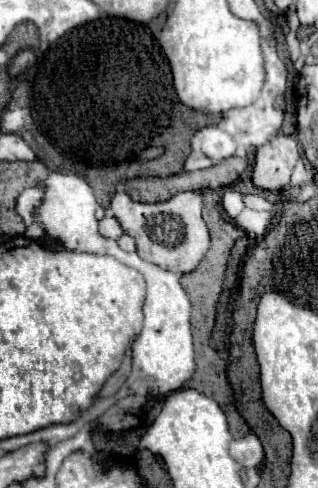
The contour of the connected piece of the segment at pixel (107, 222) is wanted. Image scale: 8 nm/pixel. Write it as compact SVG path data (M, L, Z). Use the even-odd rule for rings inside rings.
M108 213L102 221L100 221L100 235L106 239L118 239L124 231L120 229L120 223Z

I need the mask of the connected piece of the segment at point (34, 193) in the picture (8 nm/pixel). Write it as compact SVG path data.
M38 187L24 189L24 193L20 193L18 203L16 203L16 211L24 211L24 223L26 225L32 225L34 223L32 211L34 211L34 205L38 205L40 199L42 199L42 191Z

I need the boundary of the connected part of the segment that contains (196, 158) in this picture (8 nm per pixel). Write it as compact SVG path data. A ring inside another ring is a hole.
M190 153L186 159L184 159L184 171L196 171L196 169L206 169L206 167L212 167L214 161L204 157L204 155L196 155L196 153Z

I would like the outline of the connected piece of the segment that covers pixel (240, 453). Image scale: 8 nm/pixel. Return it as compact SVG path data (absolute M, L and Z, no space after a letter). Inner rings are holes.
M254 433L234 439L230 445L230 455L246 469L258 467L264 461L264 449L260 445L260 439Z

